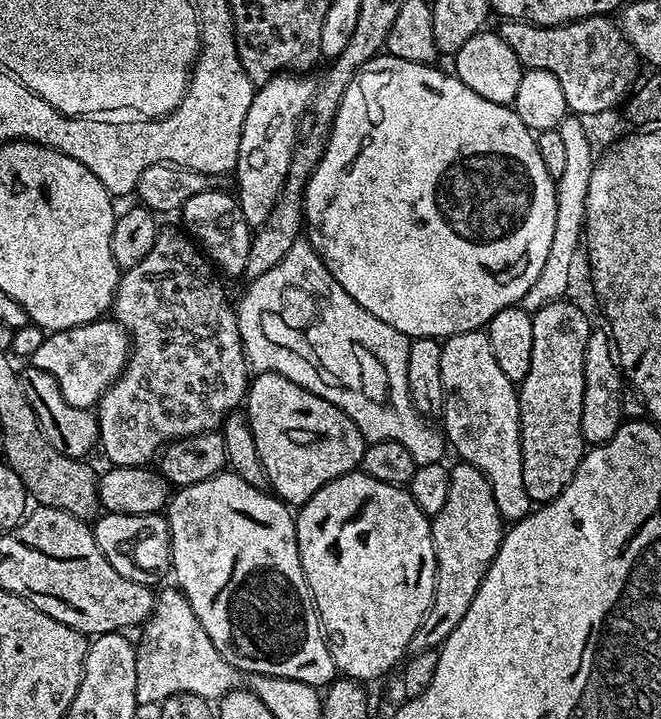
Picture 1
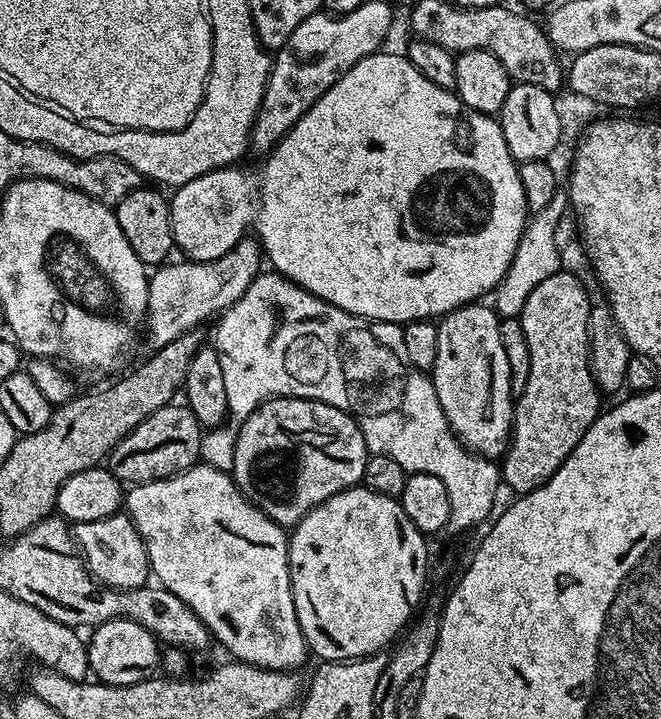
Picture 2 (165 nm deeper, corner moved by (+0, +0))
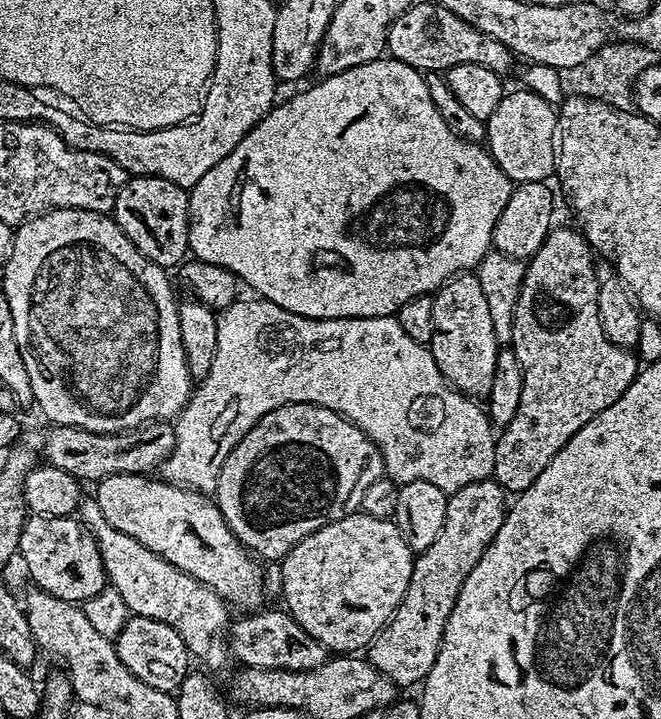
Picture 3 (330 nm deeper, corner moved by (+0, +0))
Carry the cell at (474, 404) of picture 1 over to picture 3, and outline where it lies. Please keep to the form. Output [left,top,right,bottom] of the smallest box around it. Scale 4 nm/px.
[429,273,500,397]

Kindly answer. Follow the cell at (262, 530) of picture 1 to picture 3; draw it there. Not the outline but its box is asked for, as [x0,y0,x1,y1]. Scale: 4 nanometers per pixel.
[94,474,266,610]

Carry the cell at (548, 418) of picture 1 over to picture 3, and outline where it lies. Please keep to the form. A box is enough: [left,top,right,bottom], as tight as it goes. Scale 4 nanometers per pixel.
[492,227,638,494]

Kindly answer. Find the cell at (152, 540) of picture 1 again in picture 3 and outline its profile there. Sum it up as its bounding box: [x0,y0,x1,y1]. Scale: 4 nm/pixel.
[19,515,106,602]

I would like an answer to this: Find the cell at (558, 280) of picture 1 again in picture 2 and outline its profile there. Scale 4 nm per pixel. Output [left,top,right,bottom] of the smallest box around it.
[494,194,570,318]

